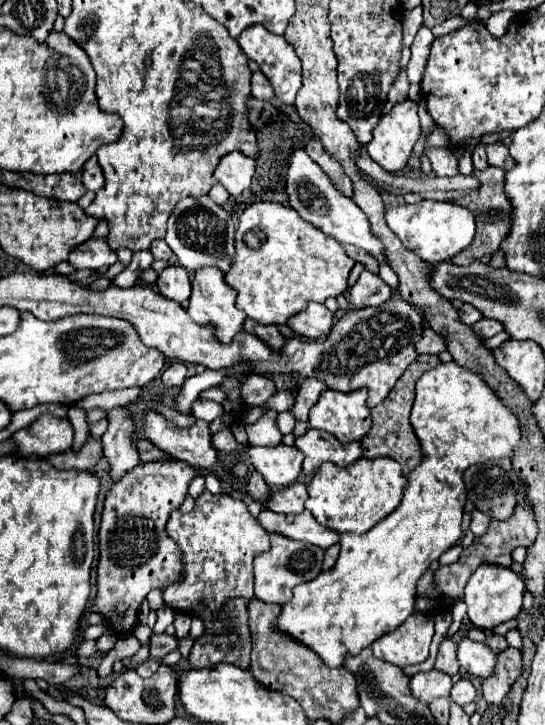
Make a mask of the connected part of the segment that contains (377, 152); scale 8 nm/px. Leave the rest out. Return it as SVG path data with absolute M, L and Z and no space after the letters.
M412 100L396 104L374 128L374 138L368 144L368 154L388 172L402 170L420 138L418 106Z

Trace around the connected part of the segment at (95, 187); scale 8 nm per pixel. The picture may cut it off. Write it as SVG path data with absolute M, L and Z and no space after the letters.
M92 156L84 164L84 168L82 168L82 182L84 182L86 190L92 190L92 192L98 192L104 186L104 174L102 174L102 168L100 168L96 156Z

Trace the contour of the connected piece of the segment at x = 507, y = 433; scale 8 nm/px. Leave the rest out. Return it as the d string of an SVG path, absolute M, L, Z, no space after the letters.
M448 362L448 364L438 364L436 368L424 372L418 382L416 382L416 398L414 398L414 406L412 406L412 412L410 412L410 424L422 444L422 450L424 450L424 460L422 464L410 472L408 476L408 486L406 486L406 492L404 492L404 498L400 502L400 506L396 508L396 512L392 512L388 518L384 518L380 524L376 524L372 530L368 530L368 534L344 534L340 536L340 544L342 544L342 550L340 550L340 556L336 560L336 564L328 570L328 572L322 572L316 580L310 580L310 582L304 582L300 586L294 588L294 596L292 600L288 600L288 604L282 606L282 612L280 616L276 618L276 630L280 630L282 634L302 642L304 646L312 648L328 668L340 668L346 660L346 656L356 656L362 648L368 648L374 640L378 640L378 636L384 636L392 630L396 630L412 612L414 612L414 602L416 602L416 582L418 578L426 572L426 568L430 566L432 560L438 560L440 554L444 554L448 548L452 548L460 536L462 536L462 528L460 528L460 522L462 522L462 508L464 508L464 502L466 502L466 488L464 488L464 480L462 480L462 474L468 466L476 464L476 462L486 462L486 460L494 460L494 458L510 458L512 456L512 450L514 446L520 442L520 424L518 424L518 418L500 402L500 398L496 396L496 392L486 386L486 382L470 372L470 370L464 370L460 368L458 364L454 362Z

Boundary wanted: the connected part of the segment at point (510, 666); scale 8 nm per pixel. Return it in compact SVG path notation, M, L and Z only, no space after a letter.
M506 648L498 654L496 670L490 678L482 682L484 698L492 706L500 706L504 696L510 692L512 684L520 678L524 666L522 666L522 654L516 648Z

